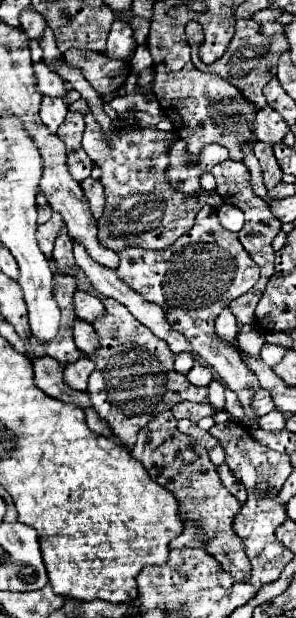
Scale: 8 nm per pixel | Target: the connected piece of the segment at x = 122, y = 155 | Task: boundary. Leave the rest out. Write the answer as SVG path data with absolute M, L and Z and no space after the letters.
M92 113L86 117L86 131L82 147L88 157L102 169L102 185L106 191L104 217L98 221L98 239L102 245L120 253L126 247L142 249L168 249L180 235L192 225L196 213L204 207L222 205L222 197L216 191L198 191L186 195L176 191L168 177L168 153L178 139L176 133L164 133L156 127L118 127L112 135L102 135L102 127Z

